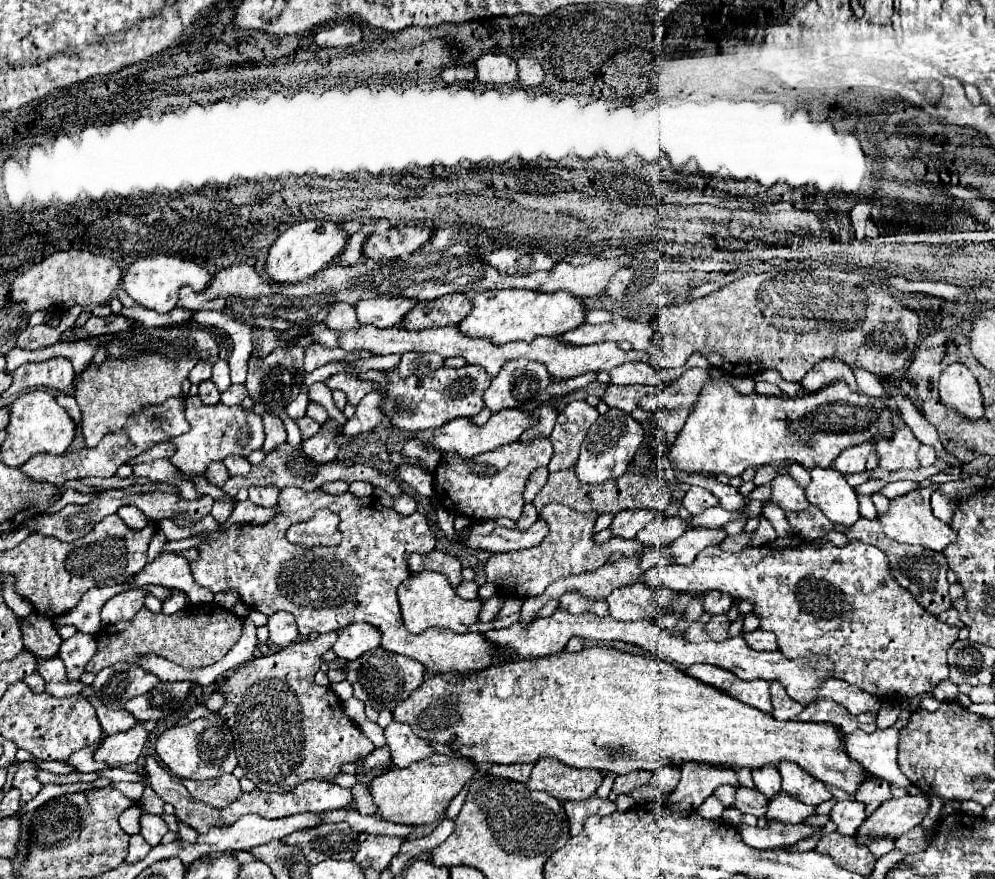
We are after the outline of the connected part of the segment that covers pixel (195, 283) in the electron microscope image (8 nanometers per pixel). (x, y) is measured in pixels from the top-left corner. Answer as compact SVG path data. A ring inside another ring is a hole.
M158 255L158 257L144 257L144 259L136 259L132 263L132 267L126 271L124 275L124 291L138 303L144 305L148 309L154 309L156 313L168 313L178 305L178 287L192 287L194 291L202 291L210 285L210 273L206 269L202 269L200 265L196 265L194 261L186 261L180 257L166 257L166 255Z

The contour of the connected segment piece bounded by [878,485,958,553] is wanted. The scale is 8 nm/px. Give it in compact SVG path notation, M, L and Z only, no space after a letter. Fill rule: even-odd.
M924 487L918 491L910 491L902 497L896 497L890 501L890 511L886 515L878 515L878 519L882 521L884 533L898 541L898 543L908 543L908 545L920 545L924 549L930 551L938 551L942 553L946 549L946 545L952 545L954 541L958 541L958 535L954 533L954 529L950 529L948 523L940 521L934 517L932 507L930 507L930 495L936 487Z

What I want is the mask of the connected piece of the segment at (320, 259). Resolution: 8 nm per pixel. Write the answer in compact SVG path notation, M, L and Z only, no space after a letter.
M304 221L286 229L268 251L264 271L270 281L280 285L292 285L304 281L326 267L346 245L346 237L340 233L340 227L330 221Z

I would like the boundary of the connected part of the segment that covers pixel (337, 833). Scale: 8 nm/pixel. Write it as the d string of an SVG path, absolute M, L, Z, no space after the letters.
M332 823L332 825L318 825L314 829L302 829L302 833L292 833L290 837L284 837L282 843L294 845L302 849L308 863L320 863L324 859L352 859L358 847L358 833L350 829L348 823Z

